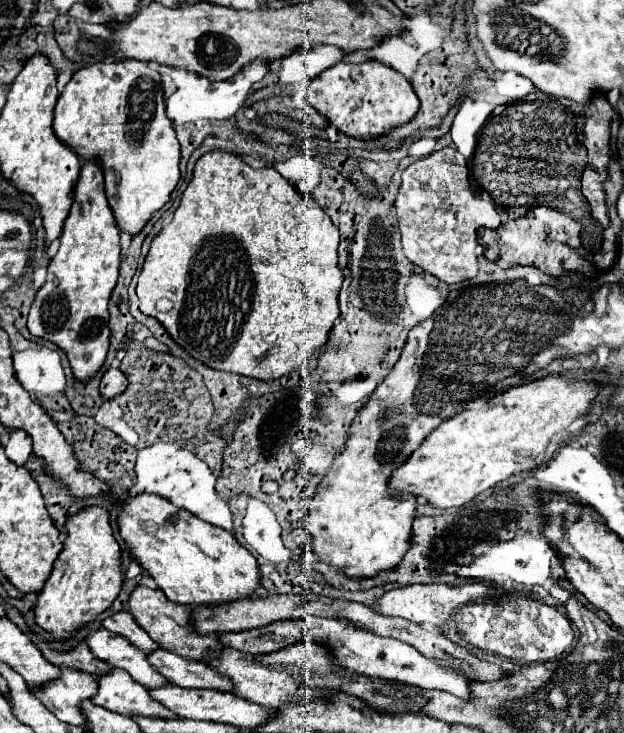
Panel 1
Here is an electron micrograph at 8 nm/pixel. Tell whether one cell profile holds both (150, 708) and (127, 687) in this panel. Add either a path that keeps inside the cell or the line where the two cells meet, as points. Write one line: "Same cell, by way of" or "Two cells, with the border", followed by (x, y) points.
Same cell, by way of (149, 709), (143, 701)

